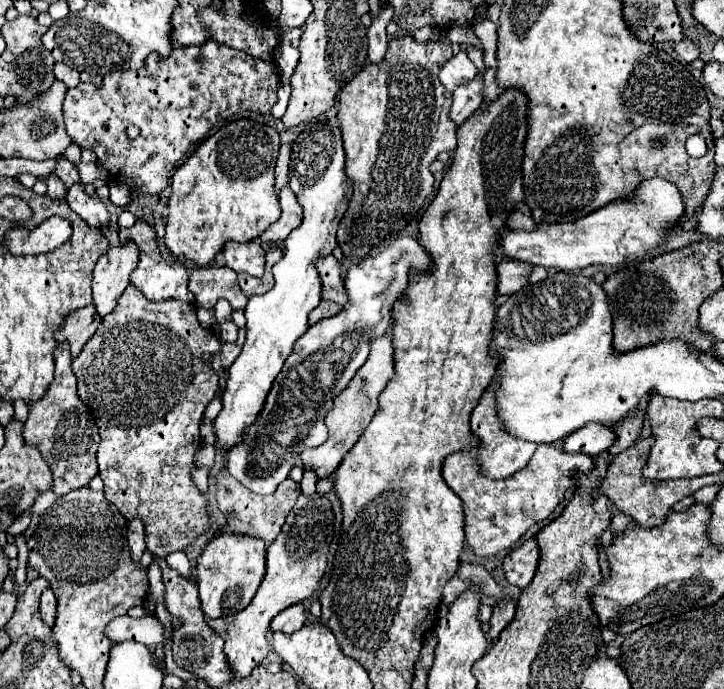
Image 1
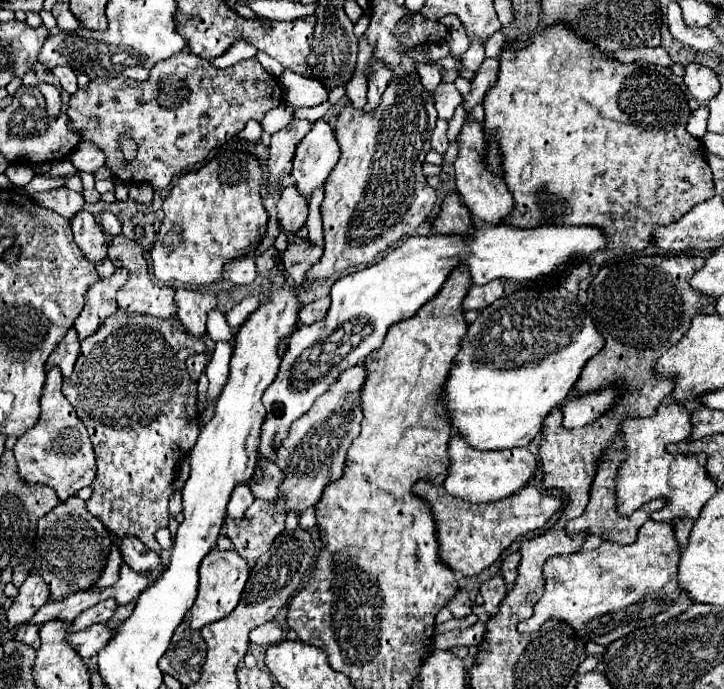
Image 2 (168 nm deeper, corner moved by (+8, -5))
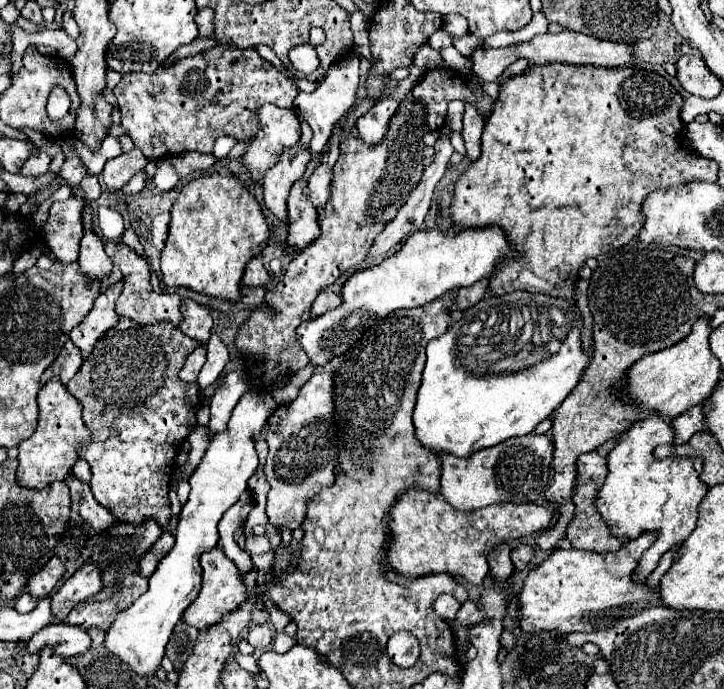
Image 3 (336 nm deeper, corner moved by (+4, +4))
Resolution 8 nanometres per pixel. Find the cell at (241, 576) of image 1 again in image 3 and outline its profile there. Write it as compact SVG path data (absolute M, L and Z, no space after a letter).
M218 546L204 552L200 556L200 564L202 564L202 590L198 598L184 610L182 620L184 624L196 630L208 630L210 626L218 624L224 614L236 610L246 600L246 588L244 588L244 580L240 572L236 570L234 562L230 562L230 558L226 558Z

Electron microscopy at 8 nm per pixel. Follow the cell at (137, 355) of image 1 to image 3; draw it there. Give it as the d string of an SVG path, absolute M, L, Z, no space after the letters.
M120 318L66 384L68 392L82 404L82 420L90 430L90 444L80 448L80 458L90 464L92 494L100 506L108 508L110 514L122 522L140 524L142 518L156 518L164 528L172 516L168 504L170 476L182 440L194 430L196 412L202 406L198 384L184 386L178 378L180 366L184 366L186 356L196 346L198 342L192 342L192 338L180 334L176 326L168 326L168 322L160 322L160 326L134 326L128 318Z

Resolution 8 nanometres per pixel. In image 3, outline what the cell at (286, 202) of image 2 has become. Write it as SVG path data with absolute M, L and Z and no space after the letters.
M322 162L310 176L310 184L308 184L310 198L316 208L322 208L326 204L330 194L330 180L332 180L332 168L326 162Z

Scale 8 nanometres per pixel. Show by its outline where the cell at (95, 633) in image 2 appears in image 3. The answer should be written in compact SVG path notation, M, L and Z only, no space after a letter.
M48 624L26 642L26 650L28 650L28 654L38 654L46 646L52 646L52 650L56 654L66 658L66 656L76 656L76 654L82 654L84 650L88 650L90 638L88 638L86 630L80 626Z

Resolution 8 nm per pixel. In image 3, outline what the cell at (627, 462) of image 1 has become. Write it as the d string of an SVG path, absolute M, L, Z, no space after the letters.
M598 452L580 454L578 460L576 460L576 470L578 470L578 474L576 474L576 486L574 486L574 494L572 494L572 502L576 506L576 512L574 512L572 522L568 524L566 538L578 550L592 550L596 554L606 554L606 552L620 550L620 546L624 542L618 540L618 538L608 536L608 528L604 526L602 518L596 514L596 498L598 498L598 492L600 492L600 488L602 488L602 484L606 480L606 476L608 476L606 460Z

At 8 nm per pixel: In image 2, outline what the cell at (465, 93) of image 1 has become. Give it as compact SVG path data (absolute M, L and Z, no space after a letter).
M438 119L436 129L434 129L434 133L432 133L432 149L434 149L436 153L440 153L440 155L444 155L446 149L448 149L448 137L446 137L446 131L448 131L448 121Z

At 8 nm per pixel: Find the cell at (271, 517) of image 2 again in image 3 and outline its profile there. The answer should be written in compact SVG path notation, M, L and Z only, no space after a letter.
M250 536L250 538L246 540L246 546L244 546L244 550L246 550L250 556L264 554L264 552L268 552L268 548L270 548L270 542L268 542L266 536Z

